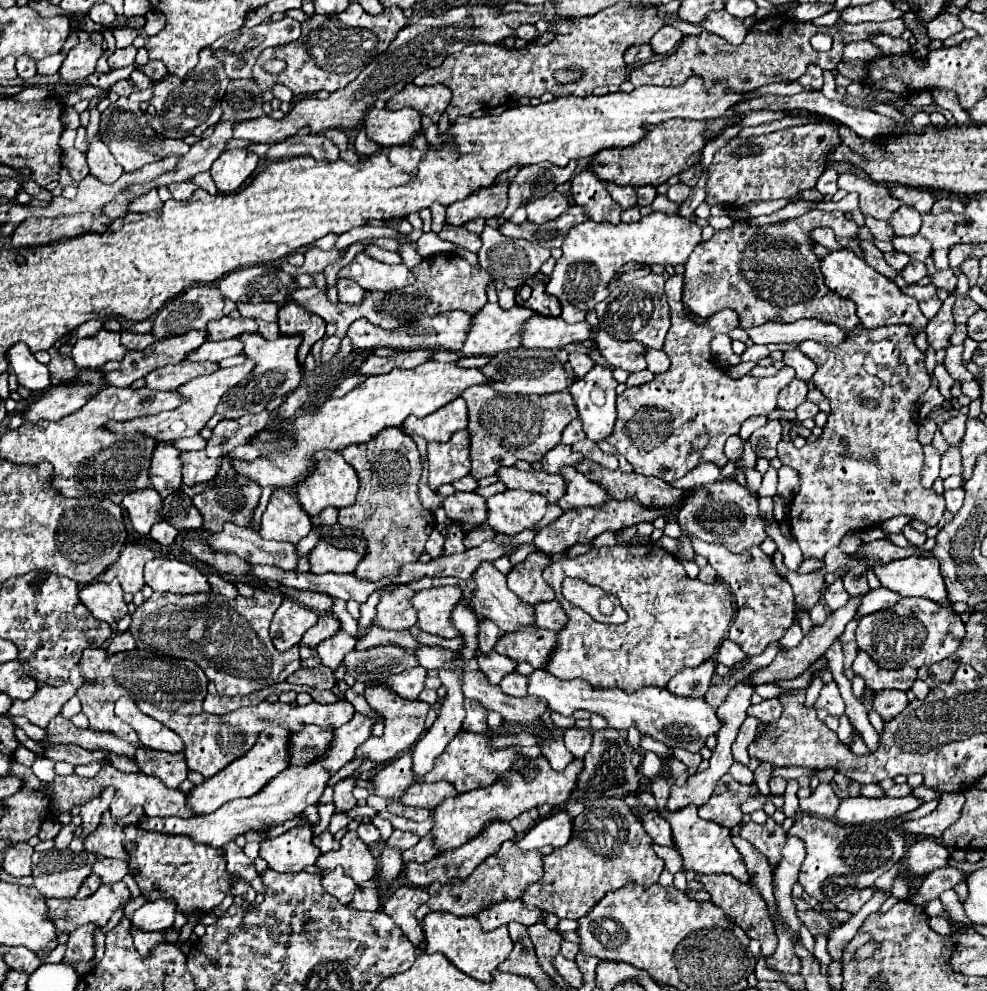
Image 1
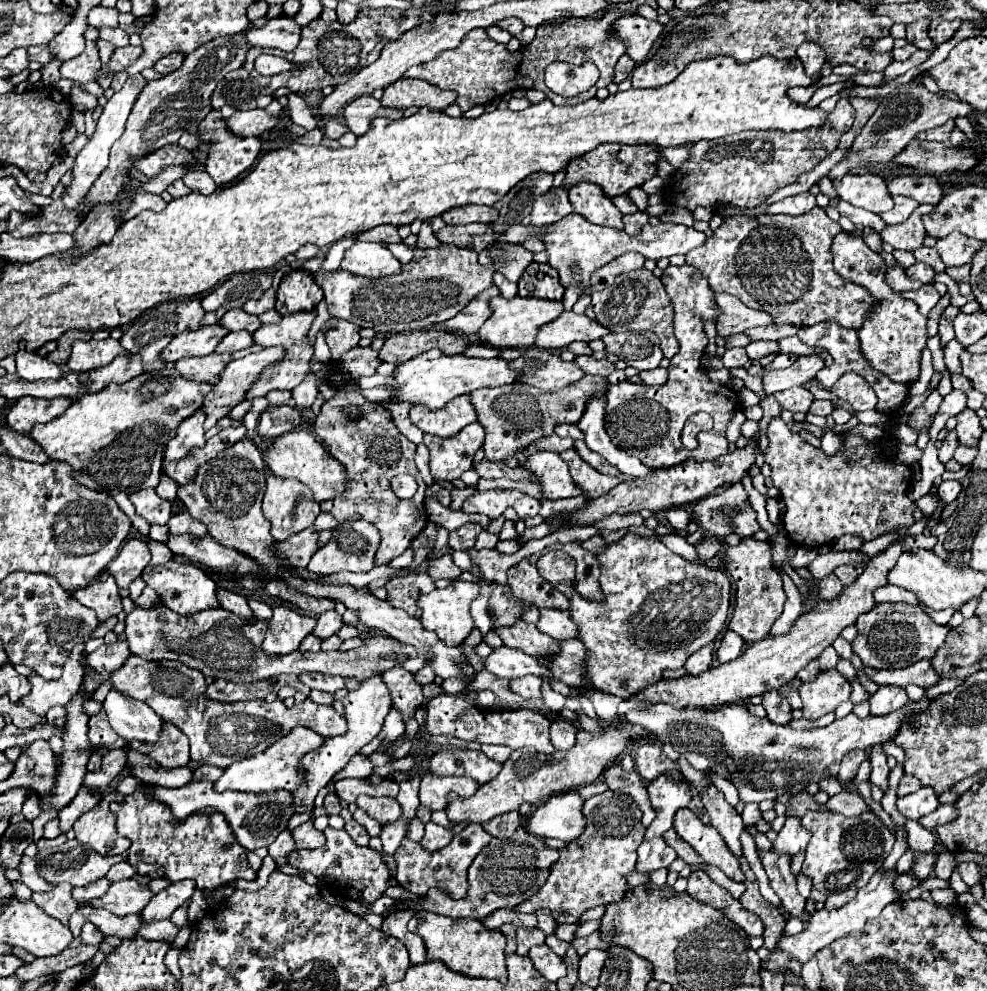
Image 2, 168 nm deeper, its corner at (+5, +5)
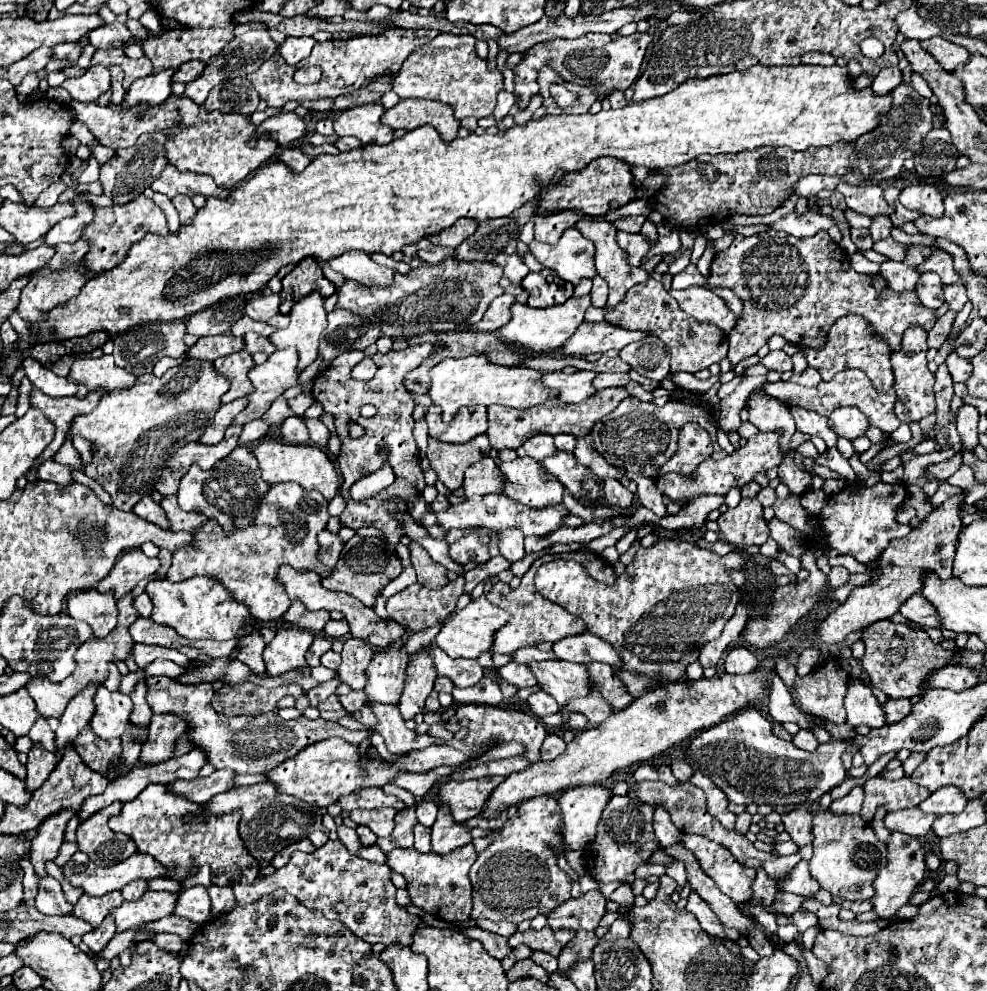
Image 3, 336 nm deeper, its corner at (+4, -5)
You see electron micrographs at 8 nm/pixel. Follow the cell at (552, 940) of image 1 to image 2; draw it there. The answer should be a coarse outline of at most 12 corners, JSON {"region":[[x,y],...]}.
{"region":[[518,928],[516,954],[526,956],[532,946],[544,944],[542,930]]}

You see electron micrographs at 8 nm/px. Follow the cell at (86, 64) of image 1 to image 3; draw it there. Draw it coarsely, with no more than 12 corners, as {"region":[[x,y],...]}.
{"region":[[97,64],[61,86],[73,100],[95,102],[111,88],[109,70]]}

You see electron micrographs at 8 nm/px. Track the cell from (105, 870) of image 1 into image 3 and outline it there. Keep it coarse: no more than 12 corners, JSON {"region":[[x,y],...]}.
{"region":[[131,880],[123,890],[125,900],[137,900],[147,892],[145,880]]}

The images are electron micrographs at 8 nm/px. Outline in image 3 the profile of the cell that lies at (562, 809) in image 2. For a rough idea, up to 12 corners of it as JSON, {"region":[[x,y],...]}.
{"region":[[603,786],[569,788],[559,796],[561,842],[583,850],[595,840],[611,798]]}

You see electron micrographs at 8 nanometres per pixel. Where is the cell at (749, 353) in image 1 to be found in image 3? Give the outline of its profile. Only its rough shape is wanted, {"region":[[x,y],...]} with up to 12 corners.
{"region":[[783,350],[769,352],[761,364],[769,370],[791,370],[791,358]]}

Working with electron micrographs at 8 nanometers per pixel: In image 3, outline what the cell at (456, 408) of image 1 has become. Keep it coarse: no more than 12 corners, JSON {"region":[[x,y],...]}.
{"region":[[429,406],[429,436],[465,444],[487,432],[487,408],[459,408],[451,424]]}

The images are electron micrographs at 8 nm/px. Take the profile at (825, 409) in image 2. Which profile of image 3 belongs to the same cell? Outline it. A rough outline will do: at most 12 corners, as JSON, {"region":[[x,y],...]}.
{"region":[[837,408],[829,416],[835,434],[853,440],[869,422],[857,408]]}

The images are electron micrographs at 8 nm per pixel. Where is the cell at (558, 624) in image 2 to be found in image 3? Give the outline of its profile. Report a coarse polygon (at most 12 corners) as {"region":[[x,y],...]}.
{"region":[[591,632],[553,642],[557,658],[621,664],[611,644]]}

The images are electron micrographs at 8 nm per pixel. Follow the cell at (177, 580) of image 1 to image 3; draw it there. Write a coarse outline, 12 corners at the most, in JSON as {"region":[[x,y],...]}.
{"region":[[213,578],[151,580],[151,618],[189,640],[231,640],[253,618]]}

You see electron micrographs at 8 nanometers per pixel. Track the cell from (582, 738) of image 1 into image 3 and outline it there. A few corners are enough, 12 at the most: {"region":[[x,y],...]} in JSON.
{"region":[[549,734],[543,742],[541,760],[555,760],[567,742]]}

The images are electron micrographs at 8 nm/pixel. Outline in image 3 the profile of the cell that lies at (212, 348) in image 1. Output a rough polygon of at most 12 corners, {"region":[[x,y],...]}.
{"region":[[249,332],[245,350],[249,354],[273,354],[277,348],[269,338]]}

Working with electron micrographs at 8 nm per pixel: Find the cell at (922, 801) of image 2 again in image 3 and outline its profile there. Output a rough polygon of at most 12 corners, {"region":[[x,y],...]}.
{"region":[[945,786],[919,804],[923,812],[959,814],[967,798]]}

